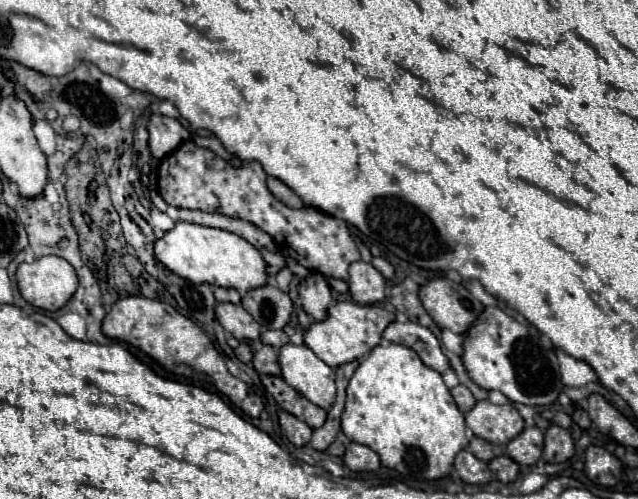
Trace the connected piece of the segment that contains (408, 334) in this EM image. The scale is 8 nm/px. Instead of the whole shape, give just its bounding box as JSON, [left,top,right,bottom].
[382,321,448,373]

